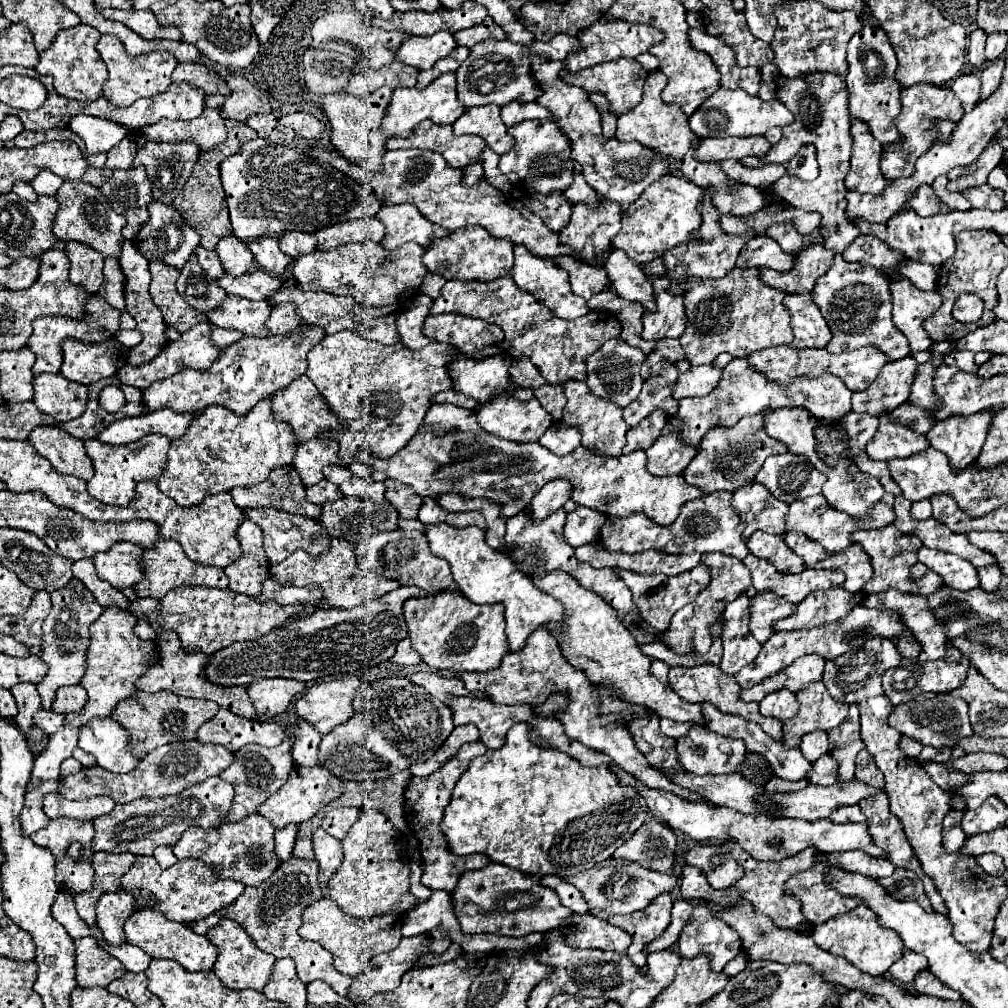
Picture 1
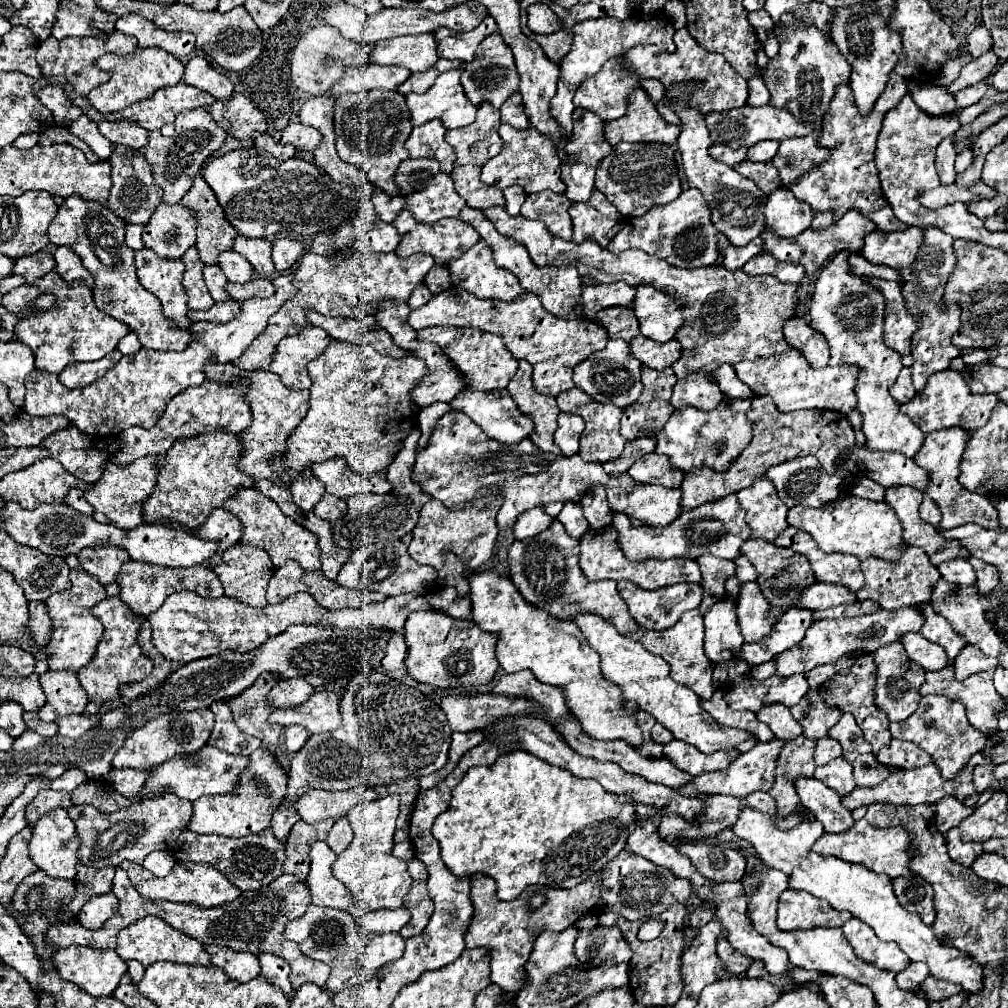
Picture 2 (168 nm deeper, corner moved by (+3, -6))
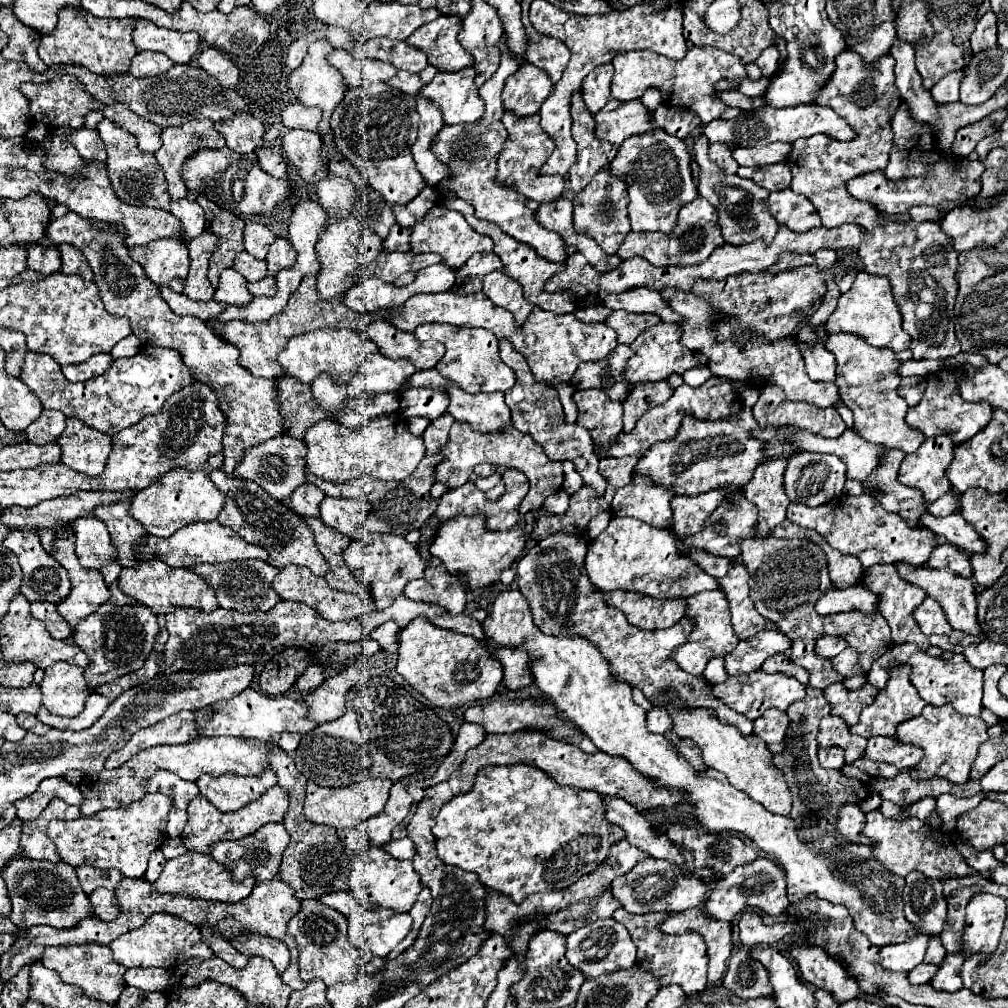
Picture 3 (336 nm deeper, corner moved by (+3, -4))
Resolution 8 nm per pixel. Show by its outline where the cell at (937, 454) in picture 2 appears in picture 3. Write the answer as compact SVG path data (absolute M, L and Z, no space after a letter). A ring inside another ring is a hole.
M933 436L925 440L917 452L907 454L899 468L899 482L923 492L927 502L941 498L951 490L945 470L953 460L953 442L949 436Z

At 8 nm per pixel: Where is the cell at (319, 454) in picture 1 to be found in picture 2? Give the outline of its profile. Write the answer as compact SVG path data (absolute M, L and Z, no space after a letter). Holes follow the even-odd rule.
M309 466L299 474L297 480L291 482L293 502L295 502L299 508L303 508L303 510L311 510L311 508L319 502L319 498L321 498L323 492L325 492L323 482L319 482L319 480L311 474L311 468L309 468Z

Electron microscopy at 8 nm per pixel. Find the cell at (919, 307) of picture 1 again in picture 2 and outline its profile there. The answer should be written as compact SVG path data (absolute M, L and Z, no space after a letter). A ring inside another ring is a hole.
M871 278L873 286L877 286L885 300L885 344L899 354L911 354L911 336L917 330L917 320L905 308L905 300L901 296L899 282L887 282Z

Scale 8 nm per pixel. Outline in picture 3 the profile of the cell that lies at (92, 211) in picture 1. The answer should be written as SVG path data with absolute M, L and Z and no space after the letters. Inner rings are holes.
M67 212L63 218L57 218L49 224L47 236L55 244L71 244L79 248L85 258L89 260L89 266L95 272L95 284L99 288L101 300L109 314L113 316L125 316L131 322L133 334L141 340L143 346L161 346L169 350L177 350L191 370L191 376L195 382L207 384L213 392L217 392L219 408L223 410L227 418L227 428L223 434L223 470L233 476L233 470L243 458L243 452L253 446L261 444L269 438L275 438L283 434L281 430L281 414L277 410L277 388L273 380L269 378L253 378L245 368L237 364L237 348L229 342L223 342L219 336L215 336L205 324L195 316L175 316L167 302L159 296L157 286L151 284L151 280L145 276L145 270L129 258L127 248L121 244L121 238L111 232L103 230L97 232L93 224L87 218L81 218L79 214Z

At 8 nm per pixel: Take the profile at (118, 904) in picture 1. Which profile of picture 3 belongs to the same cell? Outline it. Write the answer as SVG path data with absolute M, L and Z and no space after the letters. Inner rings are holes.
M97 888L95 892L89 894L89 900L91 900L91 904L93 904L95 916L101 918L101 920L105 920L105 922L115 920L115 918L121 914L121 908L119 908L119 902L117 902L113 890Z

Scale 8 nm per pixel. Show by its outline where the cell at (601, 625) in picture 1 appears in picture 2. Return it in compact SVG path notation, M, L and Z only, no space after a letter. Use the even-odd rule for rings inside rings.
M581 614L581 618L573 618L573 620L577 628L583 630L583 636L587 638L589 646L593 646L593 650L597 650L597 654L601 656L601 672L605 674L605 678L621 686L621 694L625 702L635 702L637 708L655 716L657 722L663 724L675 738L693 744L695 748L707 754L715 750L735 748L739 742L753 738L753 734L747 734L745 730L727 728L713 720L707 720L705 710L699 706L699 696L687 686L681 686L671 680L667 662L663 662L661 656L647 652L641 646L641 642L617 634L617 628L609 626L605 618L597 618L597 614Z

